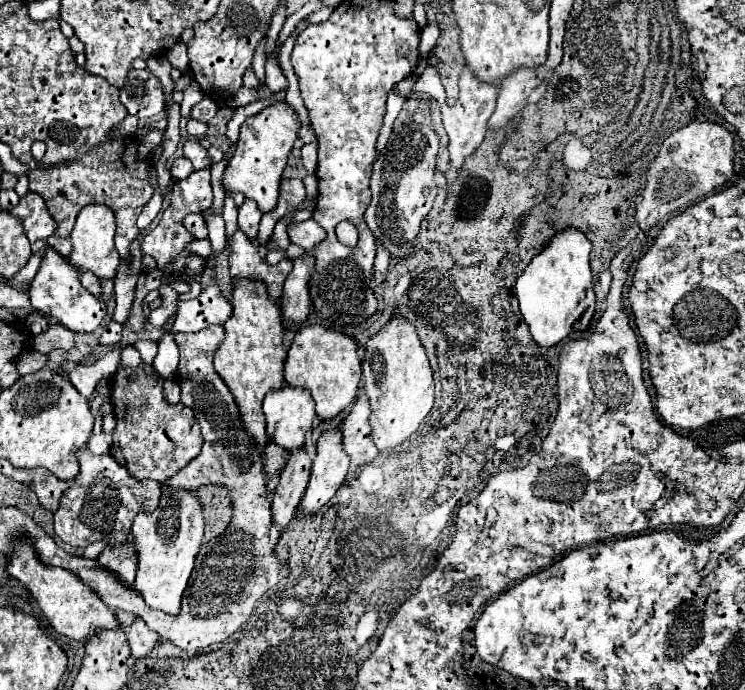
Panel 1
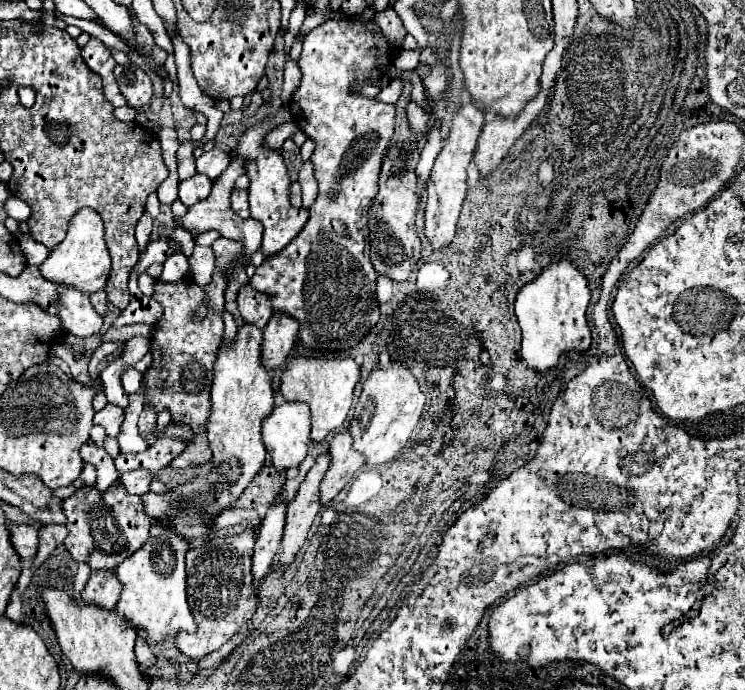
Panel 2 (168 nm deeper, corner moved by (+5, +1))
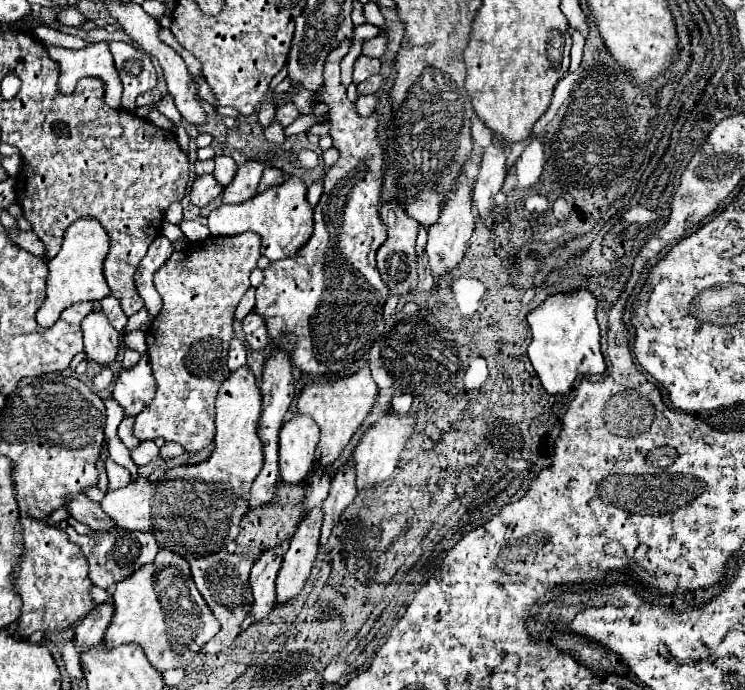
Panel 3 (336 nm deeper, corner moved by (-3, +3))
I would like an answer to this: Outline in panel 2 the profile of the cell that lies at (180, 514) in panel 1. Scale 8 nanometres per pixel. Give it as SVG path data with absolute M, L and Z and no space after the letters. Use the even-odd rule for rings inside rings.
M152 522L150 538L146 544L132 552L118 568L118 580L122 582L122 594L116 604L116 612L122 614L132 626L142 626L148 632L148 640L158 642L166 636L174 636L178 630L196 630L196 622L186 602L186 570L184 556L188 552L188 540L176 534L162 522Z

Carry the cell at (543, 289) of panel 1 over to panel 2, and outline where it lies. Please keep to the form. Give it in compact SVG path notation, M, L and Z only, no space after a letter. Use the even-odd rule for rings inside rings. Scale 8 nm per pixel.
M560 258L542 268L534 280L518 290L514 312L522 328L522 358L530 368L544 372L556 366L562 352L584 352L590 348L590 328L586 322L588 302L588 282L570 258Z

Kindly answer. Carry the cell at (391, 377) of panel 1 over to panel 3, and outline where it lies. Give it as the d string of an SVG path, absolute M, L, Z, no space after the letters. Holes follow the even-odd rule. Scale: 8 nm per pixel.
M388 412L386 416L380 418L380 422L376 426L372 426L364 434L364 438L360 440L358 448L352 454L352 460L356 464L356 486L358 486L358 492L366 490L366 488L374 488L374 486L378 486L378 484L382 484L384 480L390 478L390 474L394 472L394 468L398 464L400 452L402 452L402 448L404 448L404 444L408 440L408 436L412 436L412 432L414 432L414 422L416 422L414 416L396 418L392 412Z

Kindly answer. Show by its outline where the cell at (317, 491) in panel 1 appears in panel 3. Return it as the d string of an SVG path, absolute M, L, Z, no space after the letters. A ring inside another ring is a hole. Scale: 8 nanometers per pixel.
M312 508L298 526L298 532L290 540L290 548L282 558L282 566L276 578L276 604L286 604L302 592L318 552L320 526L322 510Z

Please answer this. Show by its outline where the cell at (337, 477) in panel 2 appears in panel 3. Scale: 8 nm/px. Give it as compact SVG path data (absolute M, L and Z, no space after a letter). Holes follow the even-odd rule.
M348 462L340 468L340 472L334 476L330 494L324 502L324 524L322 524L322 536L320 536L320 546L326 544L328 536L332 534L332 528L342 520L342 512L352 504L352 500L358 496L356 490L356 472L354 464Z

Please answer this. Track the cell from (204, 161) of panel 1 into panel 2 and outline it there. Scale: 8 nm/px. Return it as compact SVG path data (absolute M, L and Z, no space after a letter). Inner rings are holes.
M214 148L210 152L204 152L198 160L196 160L196 170L200 174L206 174L210 180L216 180L230 164L230 154Z

